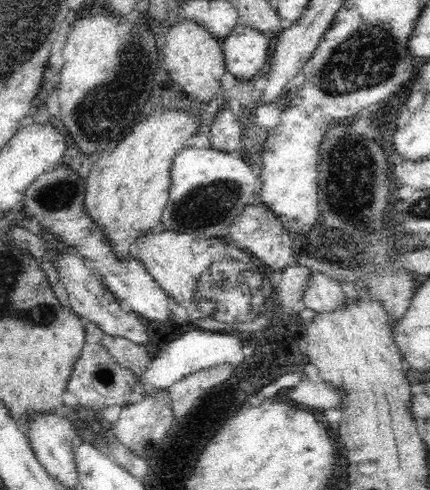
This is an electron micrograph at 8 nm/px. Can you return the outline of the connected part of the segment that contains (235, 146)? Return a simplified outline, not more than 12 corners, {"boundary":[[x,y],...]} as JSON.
{"boundary":[[228,106],[210,128],[209,148],[241,153],[241,126]]}

